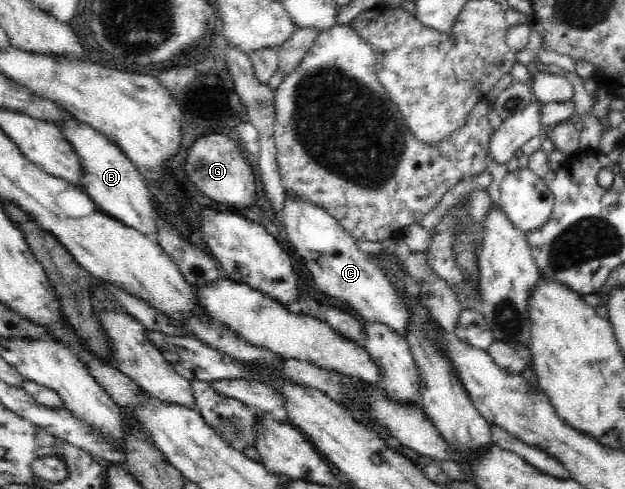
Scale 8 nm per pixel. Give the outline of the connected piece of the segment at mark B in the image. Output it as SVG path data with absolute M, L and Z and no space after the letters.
M78 120L67 121L65 125L61 125L61 129L65 138L73 146L75 154L81 158L85 175L80 185L85 190L85 194L89 195L98 209L110 217L156 240L158 229L156 213L150 201L152 191L147 191L149 186L143 183L139 171L123 154L123 151L110 143L105 135Z

